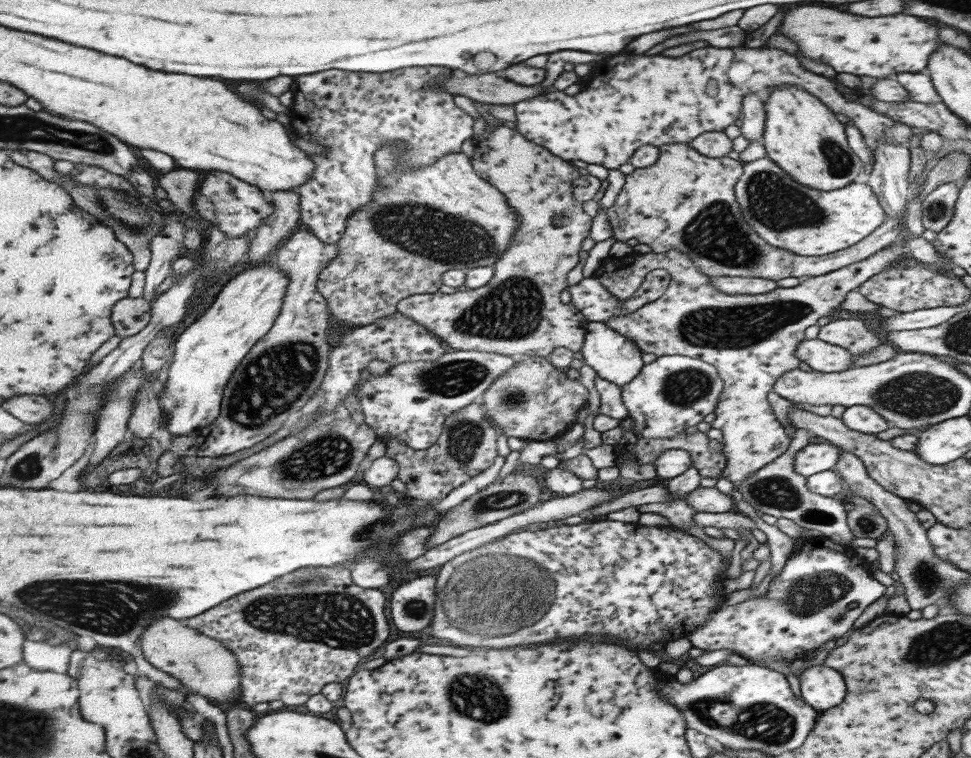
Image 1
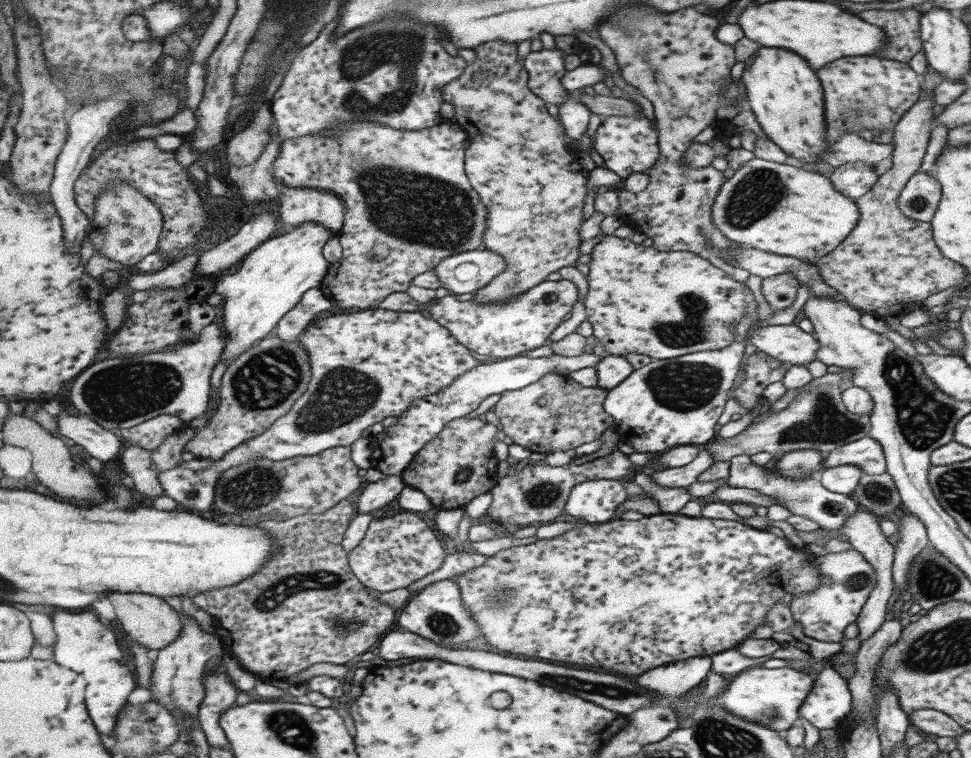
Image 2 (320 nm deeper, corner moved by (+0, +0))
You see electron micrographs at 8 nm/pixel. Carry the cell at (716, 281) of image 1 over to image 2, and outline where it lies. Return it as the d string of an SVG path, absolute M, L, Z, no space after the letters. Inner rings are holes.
M781 273L763 278L760 289L771 309L783 310L793 302L799 286L791 273Z

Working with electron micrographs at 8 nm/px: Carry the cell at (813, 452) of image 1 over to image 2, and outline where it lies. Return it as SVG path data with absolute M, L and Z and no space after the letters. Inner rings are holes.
M869 437L855 440L825 453L822 468L840 464L857 465L863 475L881 474L886 470L883 449Z

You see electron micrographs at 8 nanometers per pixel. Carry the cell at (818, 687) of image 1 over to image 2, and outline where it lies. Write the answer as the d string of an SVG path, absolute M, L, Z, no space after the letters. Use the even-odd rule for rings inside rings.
M825 666L814 678L798 714L811 726L821 730L835 729L850 711L850 692L846 680L834 668Z

